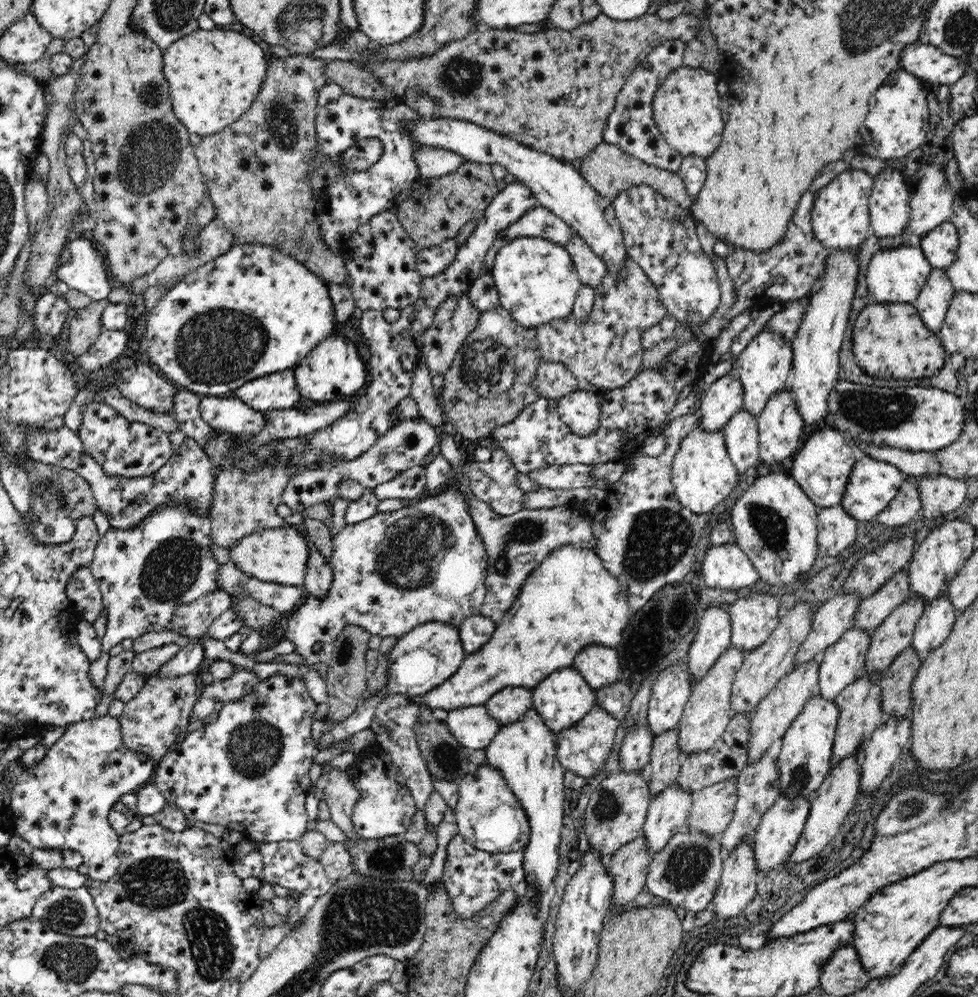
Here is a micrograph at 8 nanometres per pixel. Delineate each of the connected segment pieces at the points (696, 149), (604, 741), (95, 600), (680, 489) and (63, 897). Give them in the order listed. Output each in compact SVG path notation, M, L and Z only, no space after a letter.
M682 67L660 83L652 103L653 117L666 142L683 157L709 157L722 142L725 102L717 91L718 77L703 67Z
M594 705L582 720L556 735L557 760L566 771L579 777L588 778L598 774L612 752L612 744L619 724L620 720L606 712L605 708Z
M88 564L80 566L66 584L66 596L78 614L93 623L102 612L102 593Z
M700 425L680 444L671 468L671 483L680 505L693 514L711 514L732 492L739 481L738 471L726 453L724 434L707 434Z
M54 887L44 892L44 895L35 902L31 916L38 918L46 928L70 936L94 936L101 922L93 897L85 887L78 888L78 890Z

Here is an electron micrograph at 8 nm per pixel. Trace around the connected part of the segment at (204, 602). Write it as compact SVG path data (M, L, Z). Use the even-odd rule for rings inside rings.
M224 590L212 591L194 603L180 605L175 610L169 627L186 639L203 636L216 617L229 608L230 594Z

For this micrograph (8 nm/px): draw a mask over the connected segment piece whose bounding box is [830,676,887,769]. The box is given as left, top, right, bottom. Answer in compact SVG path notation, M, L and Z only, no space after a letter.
M862 677L856 682L850 683L834 699L838 707L838 722L836 722L834 744L832 744L832 754L830 756L831 769L839 767L842 759L847 759L852 755L860 755L861 748L867 738L887 720L880 709L880 685L874 677Z

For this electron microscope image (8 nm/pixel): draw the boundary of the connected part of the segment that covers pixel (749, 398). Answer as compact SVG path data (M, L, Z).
M761 329L735 358L734 374L742 384L743 409L749 414L760 415L778 392L784 392L789 387L793 369L793 350L790 346L790 341L780 335Z

